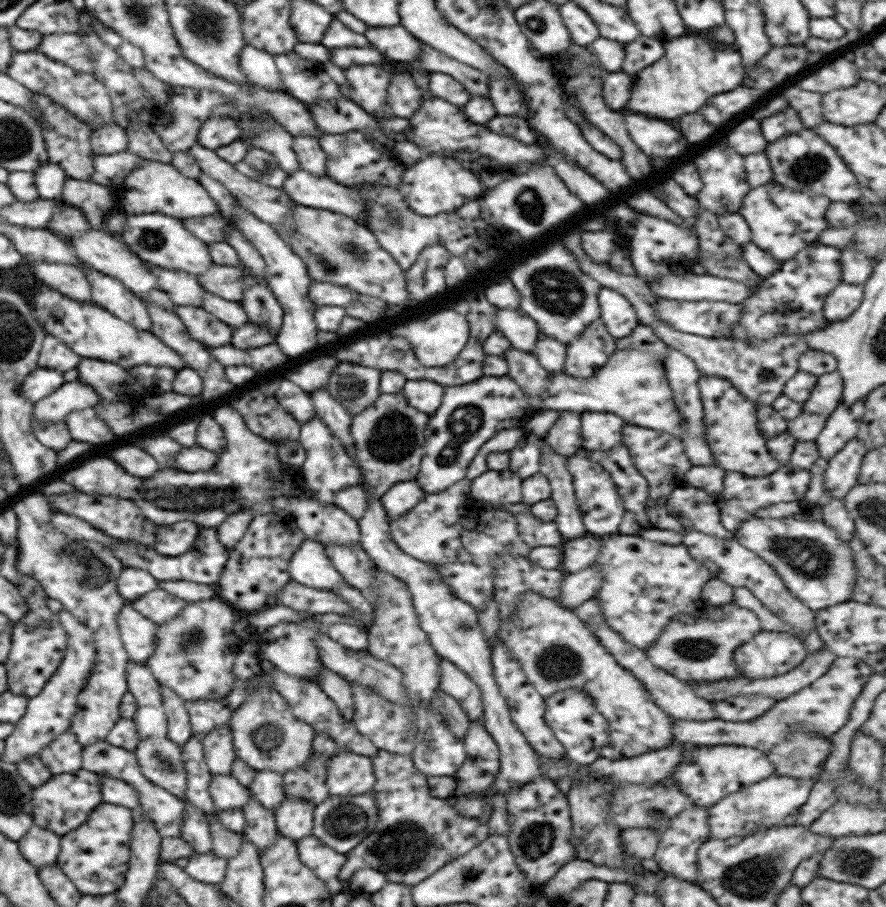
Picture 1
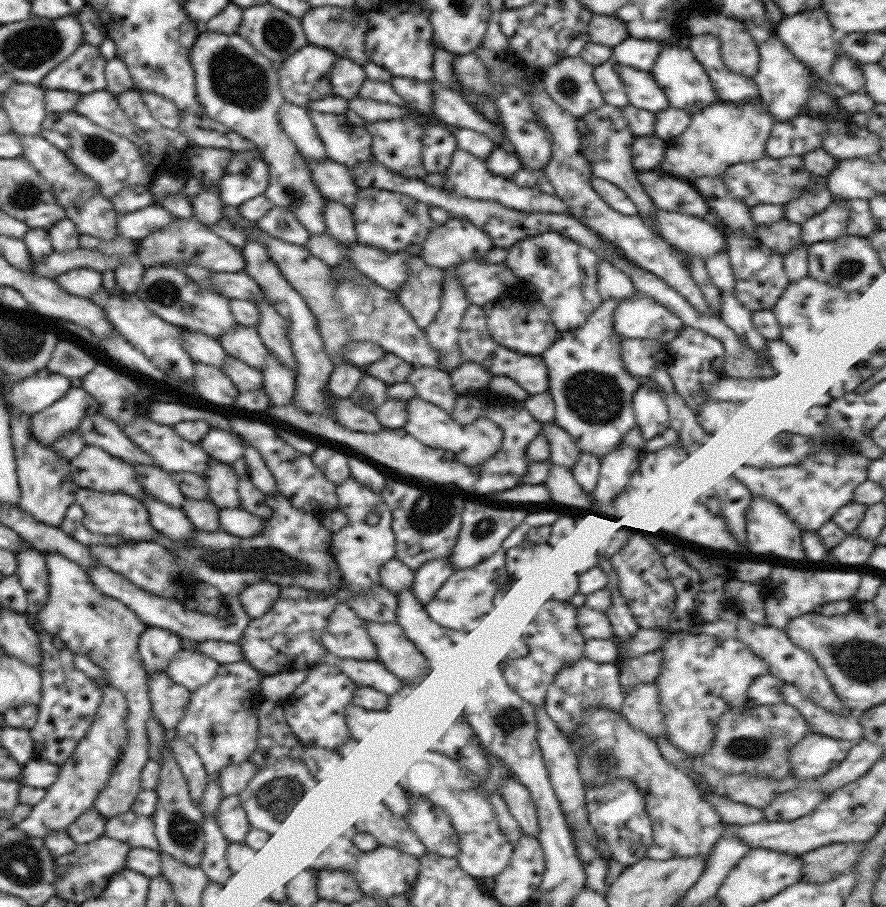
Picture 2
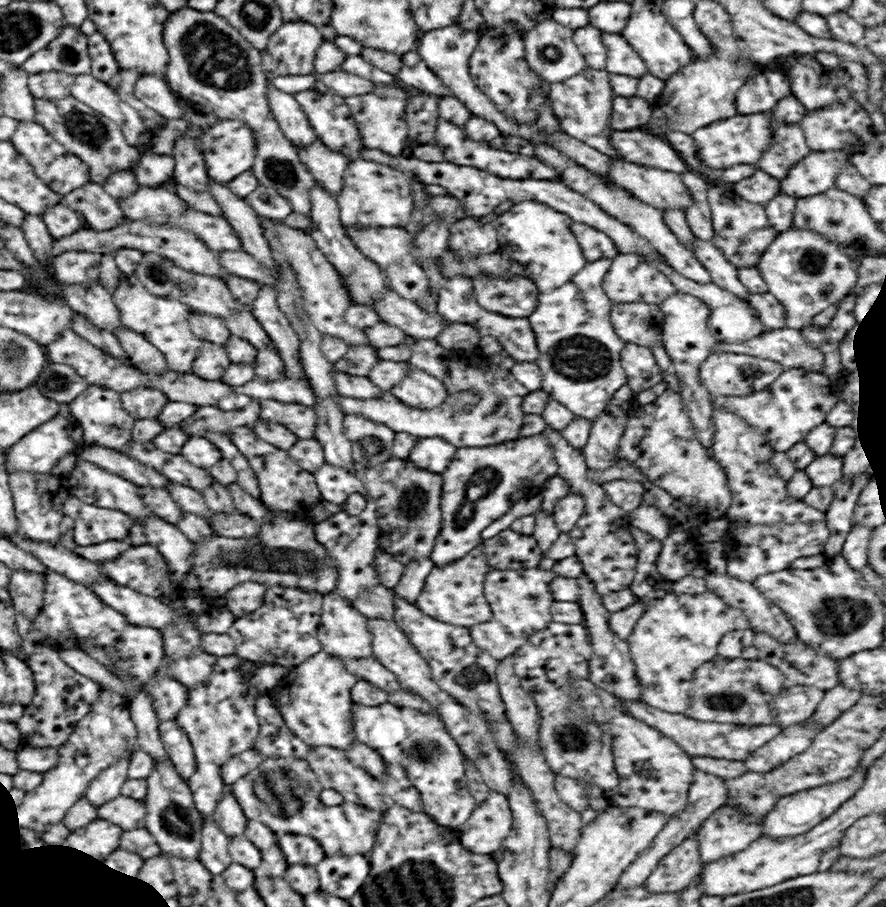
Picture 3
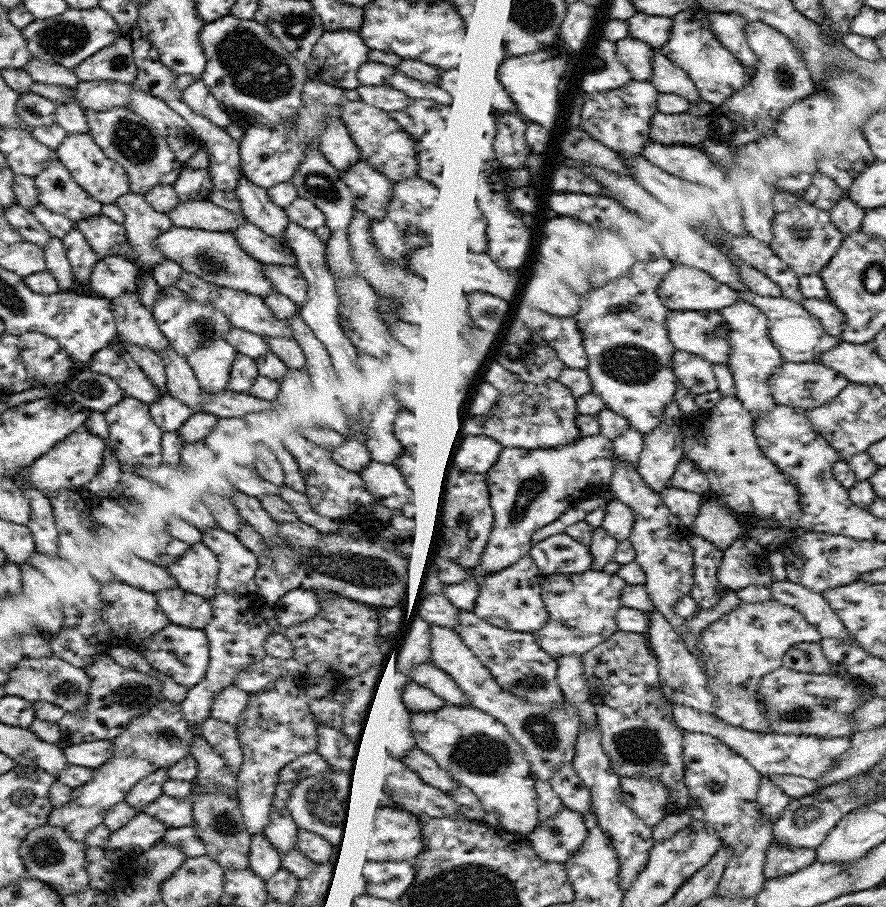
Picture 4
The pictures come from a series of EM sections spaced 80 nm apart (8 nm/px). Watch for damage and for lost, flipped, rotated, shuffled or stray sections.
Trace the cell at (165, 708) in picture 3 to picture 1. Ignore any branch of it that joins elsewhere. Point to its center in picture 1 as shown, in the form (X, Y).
(138, 634)

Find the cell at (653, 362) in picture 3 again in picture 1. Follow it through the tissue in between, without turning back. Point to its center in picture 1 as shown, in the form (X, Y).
(617, 312)

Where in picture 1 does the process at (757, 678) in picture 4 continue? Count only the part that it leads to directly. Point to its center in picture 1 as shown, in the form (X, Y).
(643, 584)

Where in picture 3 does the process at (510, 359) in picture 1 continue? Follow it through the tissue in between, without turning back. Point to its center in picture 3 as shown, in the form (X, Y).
(603, 539)

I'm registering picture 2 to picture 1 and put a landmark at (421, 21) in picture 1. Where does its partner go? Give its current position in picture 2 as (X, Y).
(449, 78)

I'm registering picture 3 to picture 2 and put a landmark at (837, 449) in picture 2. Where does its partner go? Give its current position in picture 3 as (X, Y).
(800, 375)

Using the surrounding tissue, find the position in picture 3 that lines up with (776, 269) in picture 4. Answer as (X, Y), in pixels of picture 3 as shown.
(715, 258)

